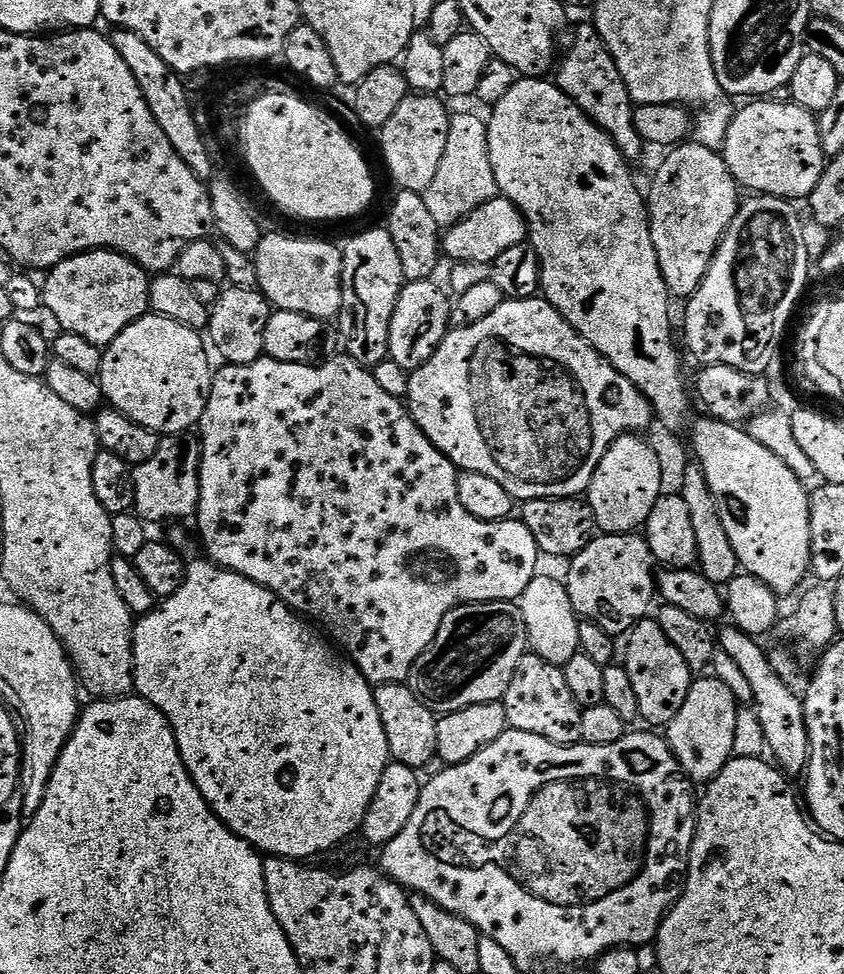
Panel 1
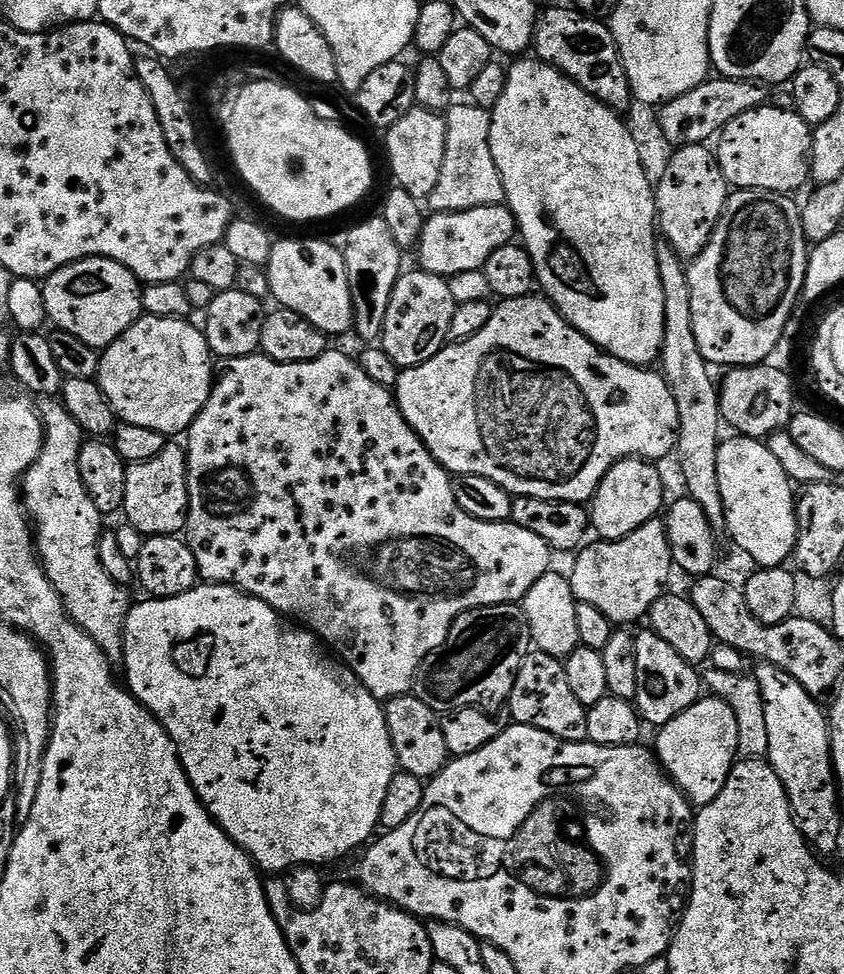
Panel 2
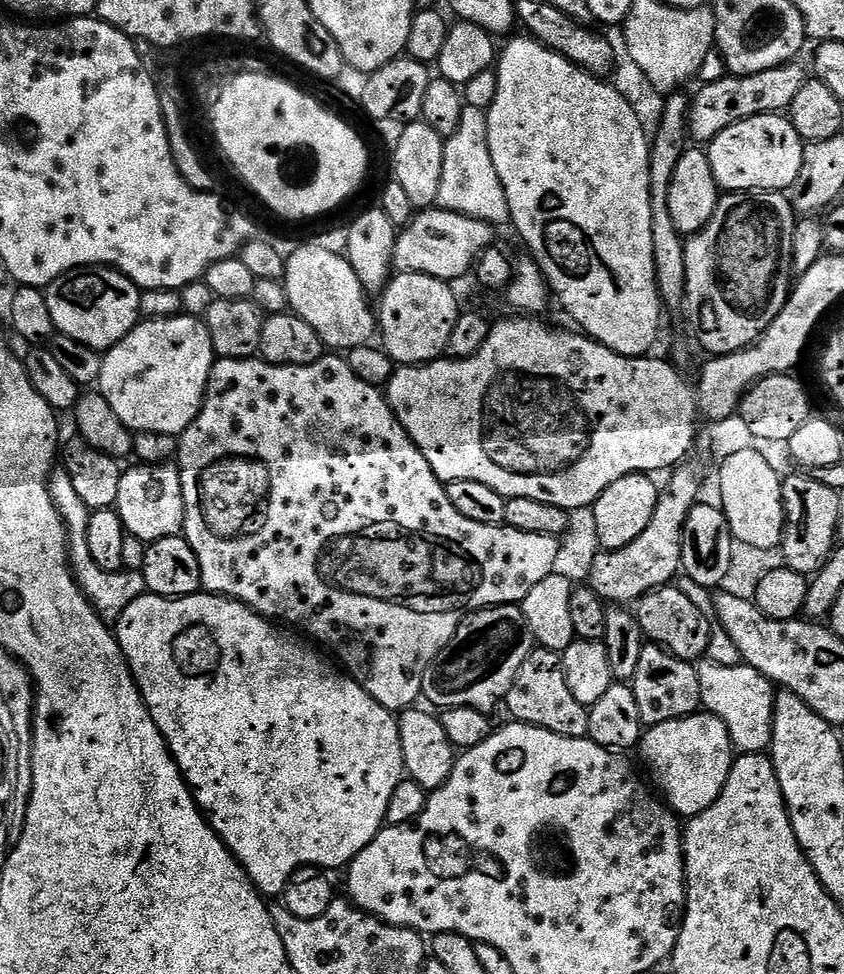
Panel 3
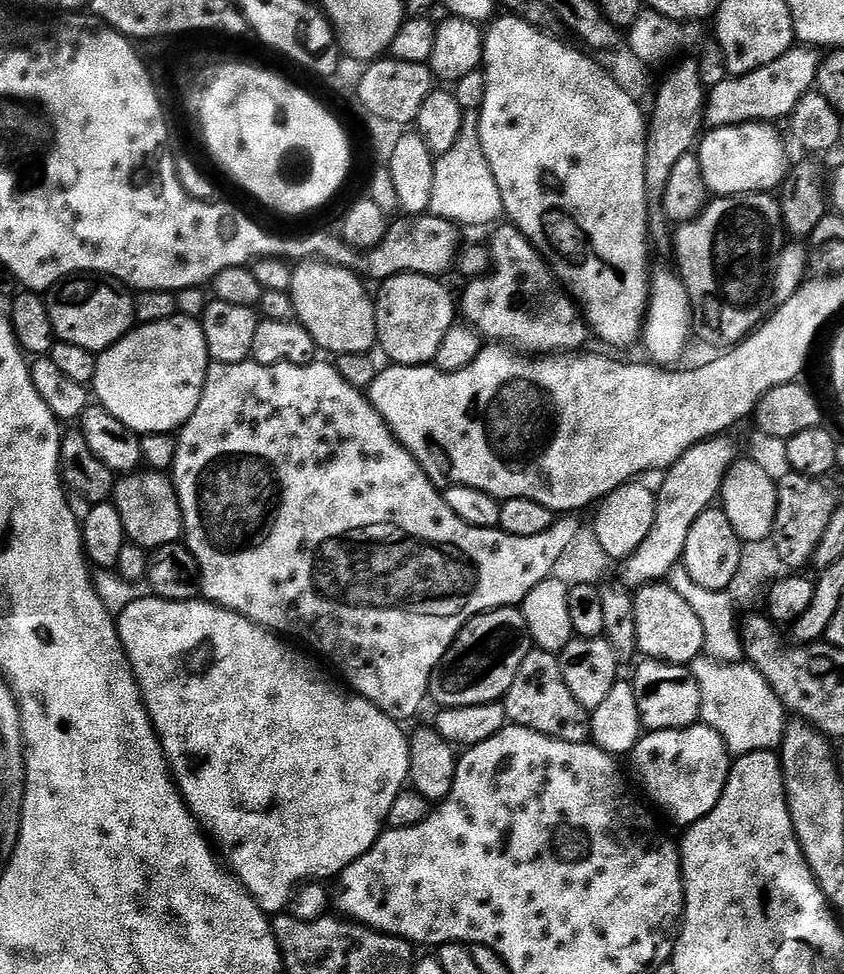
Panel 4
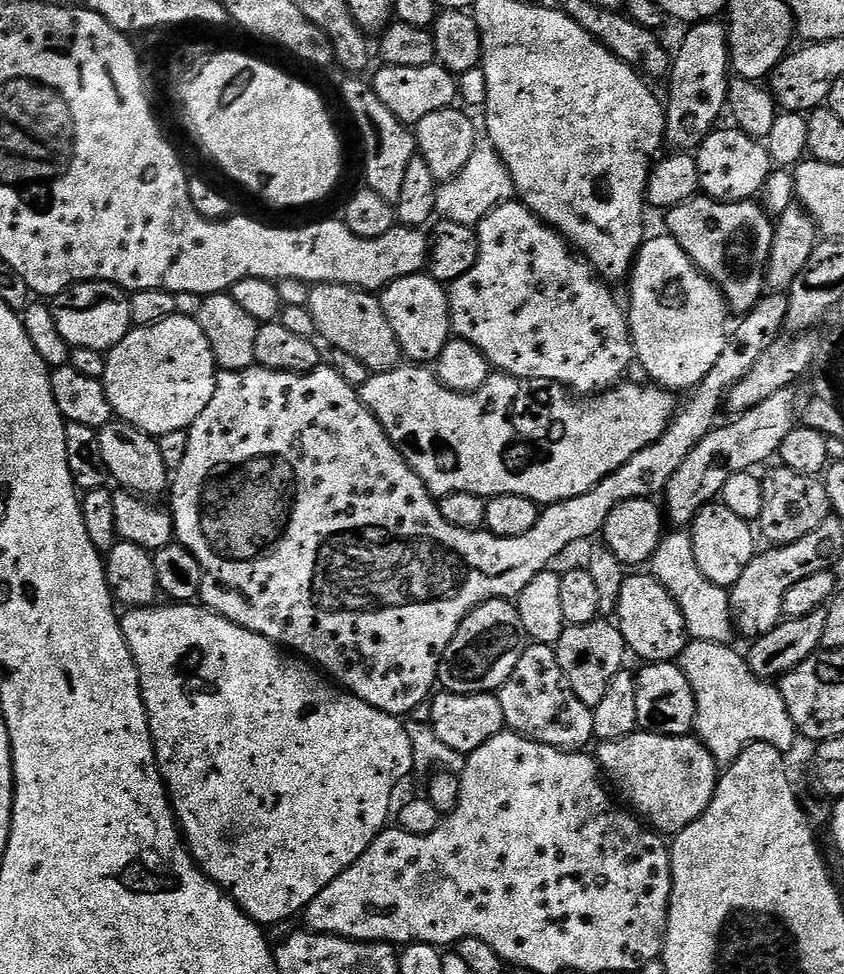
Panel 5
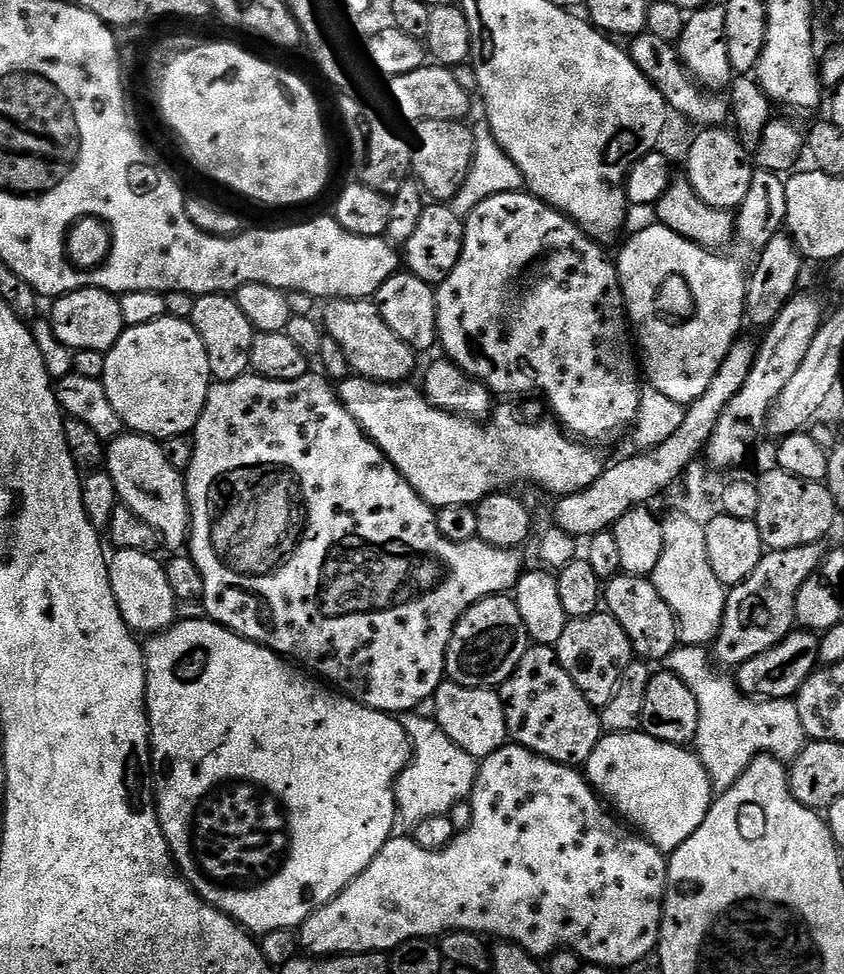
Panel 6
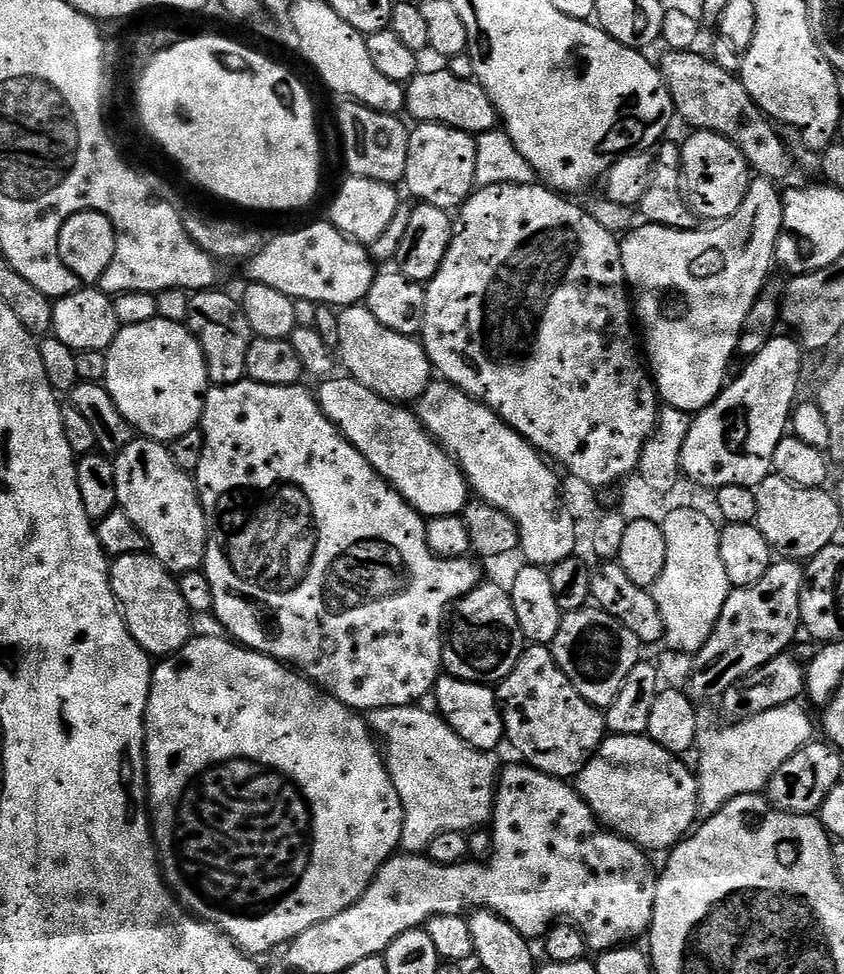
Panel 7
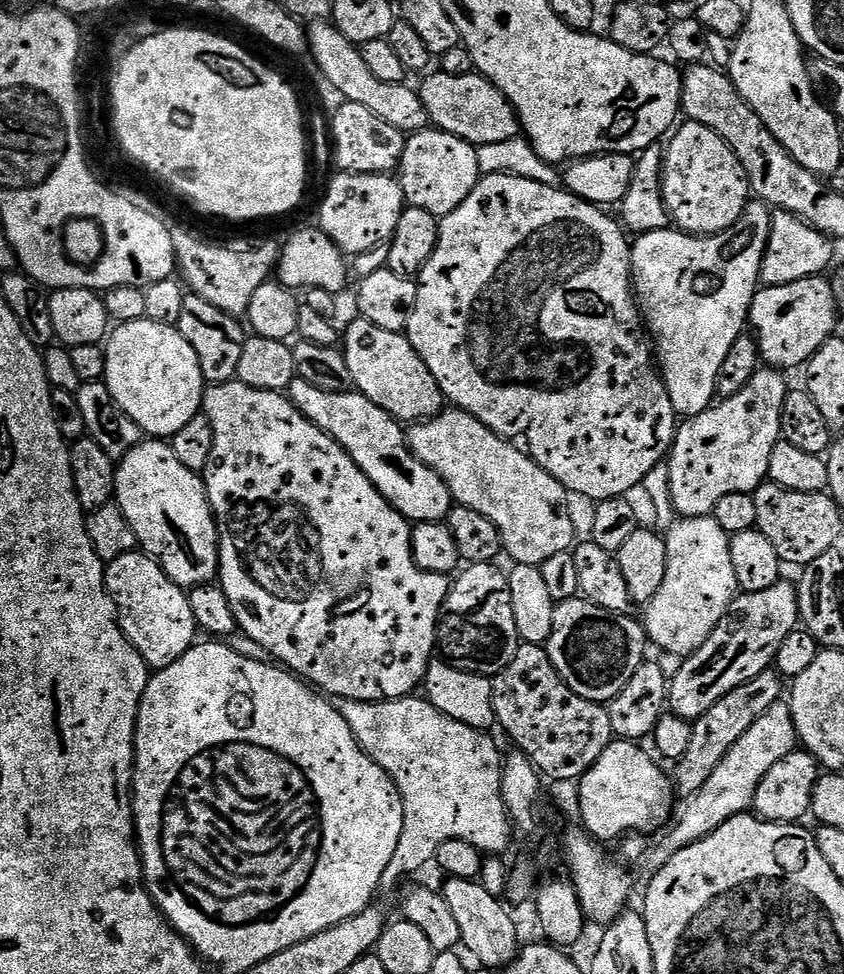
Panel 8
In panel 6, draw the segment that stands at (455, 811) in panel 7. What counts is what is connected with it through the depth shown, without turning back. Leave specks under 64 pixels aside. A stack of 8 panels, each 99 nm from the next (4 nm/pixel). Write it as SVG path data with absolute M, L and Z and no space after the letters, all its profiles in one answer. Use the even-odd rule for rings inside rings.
M408 714L402 723L406 734L412 743L412 758L396 779L396 810L401 821L409 826L426 822L426 818L447 816L453 808L465 803L472 795L472 787L476 781L478 761L466 750L454 746L450 738L439 726L435 719L420 714Z

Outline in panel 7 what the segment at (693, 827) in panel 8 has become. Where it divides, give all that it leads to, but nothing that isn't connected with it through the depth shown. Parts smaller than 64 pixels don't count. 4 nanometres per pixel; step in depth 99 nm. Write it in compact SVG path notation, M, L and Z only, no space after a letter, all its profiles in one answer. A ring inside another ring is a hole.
M803 703L778 706L774 710L766 710L762 714L754 714L749 720L729 723L728 728L720 728L717 732L703 733L698 744L700 761L694 764L696 785L698 786L698 812L701 817L713 816L726 802L738 798L742 794L760 794L767 789L768 779L786 762L786 758L794 758L798 750L813 743L812 716L803 708Z

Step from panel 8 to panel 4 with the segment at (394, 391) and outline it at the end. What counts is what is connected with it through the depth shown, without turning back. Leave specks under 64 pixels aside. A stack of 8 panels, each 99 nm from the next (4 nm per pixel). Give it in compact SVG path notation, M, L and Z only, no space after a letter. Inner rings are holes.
M300 262L295 265L292 273L291 298L294 302L294 310L299 324L314 338L317 349L324 348L331 354L368 354L377 347L376 337L376 305L373 297L368 296L364 284L352 273L353 269L341 266L335 262Z

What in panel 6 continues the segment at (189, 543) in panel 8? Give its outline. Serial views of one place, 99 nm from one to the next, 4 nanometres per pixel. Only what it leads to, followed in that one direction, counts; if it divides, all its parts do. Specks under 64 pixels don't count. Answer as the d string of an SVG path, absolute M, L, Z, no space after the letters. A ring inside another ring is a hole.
M139 434L117 436L106 448L106 471L110 474L110 478L114 478L119 503L123 507L134 510L134 514L138 514L138 518L142 518L146 526L154 526L165 549L168 547L176 548L172 550L180 550L183 549L180 548L183 544L185 547L189 543L192 519L188 509L188 495L184 489L184 477L178 470L174 470L174 466L170 466L170 462L166 462L166 454L157 441L150 436Z

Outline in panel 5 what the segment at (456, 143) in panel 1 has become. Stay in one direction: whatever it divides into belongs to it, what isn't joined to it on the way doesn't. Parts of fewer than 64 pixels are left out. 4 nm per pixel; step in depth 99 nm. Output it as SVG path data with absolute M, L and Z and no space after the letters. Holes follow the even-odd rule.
M483 143L478 145L473 152L467 153L468 161L453 180L443 181L437 187L435 210L437 217L450 222L475 226L482 218L486 218L486 214L490 214L492 208L497 208L498 205L513 199L512 179L508 174L504 159L500 157L499 152L492 147L491 143Z

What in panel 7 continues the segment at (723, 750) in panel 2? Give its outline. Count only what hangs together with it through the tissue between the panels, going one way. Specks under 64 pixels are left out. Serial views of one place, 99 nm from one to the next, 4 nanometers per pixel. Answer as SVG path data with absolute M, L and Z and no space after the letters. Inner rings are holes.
M609 735L600 743L600 749L592 755L592 761L581 770L574 781L590 810L603 827L618 836L632 840L649 854L667 853L676 847L693 831L698 820L698 786L696 774L691 767L683 764L679 755L668 752L647 736Z

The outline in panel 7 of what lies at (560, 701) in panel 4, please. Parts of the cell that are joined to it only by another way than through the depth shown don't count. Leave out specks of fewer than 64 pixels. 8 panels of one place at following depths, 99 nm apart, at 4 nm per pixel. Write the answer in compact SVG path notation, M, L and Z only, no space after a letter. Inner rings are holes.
M528 644L524 653L518 658L518 666L514 666L514 670L510 670L510 674L506 674L506 678L501 680L495 689L497 700L500 701L500 713L502 714L502 722L504 723L504 734L507 743L512 743L512 748L517 752L519 759L523 763L536 768L542 774L553 776L559 780L569 782L575 781L581 770L592 761L592 755L600 749L600 743L606 739L606 725L604 722L604 712L599 708L595 708L590 702L586 702L586 698L582 698L582 694L578 694L578 690L574 690L574 686L570 682L570 678L566 678L566 674L562 674L562 670L558 666L558 662L554 658L551 647L547 644Z

